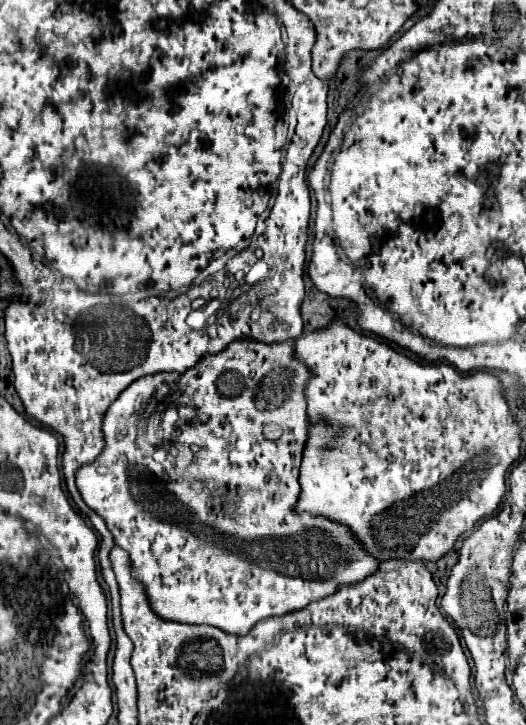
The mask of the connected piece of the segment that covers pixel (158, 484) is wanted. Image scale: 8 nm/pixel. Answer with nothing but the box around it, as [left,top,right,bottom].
[75,340,381,636]

